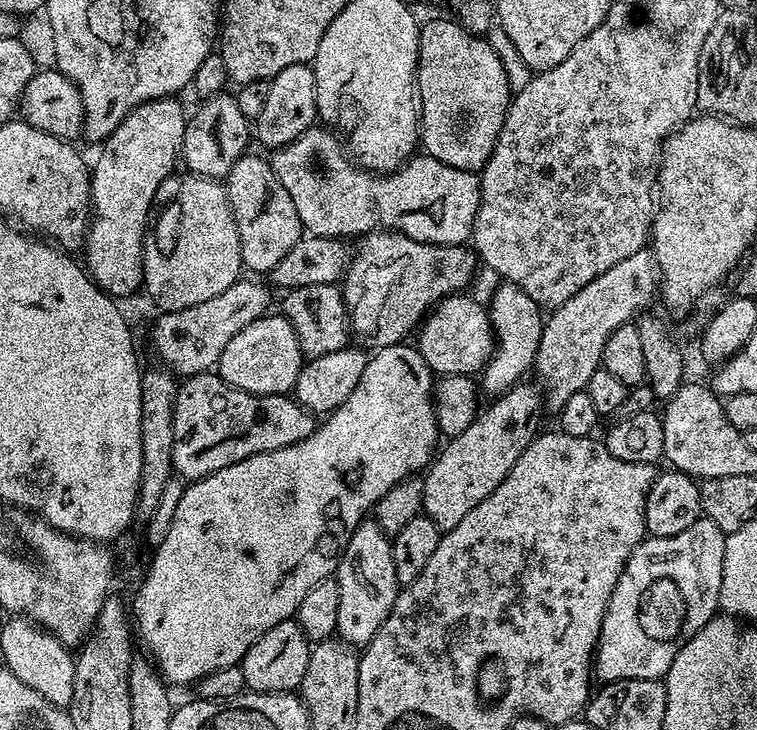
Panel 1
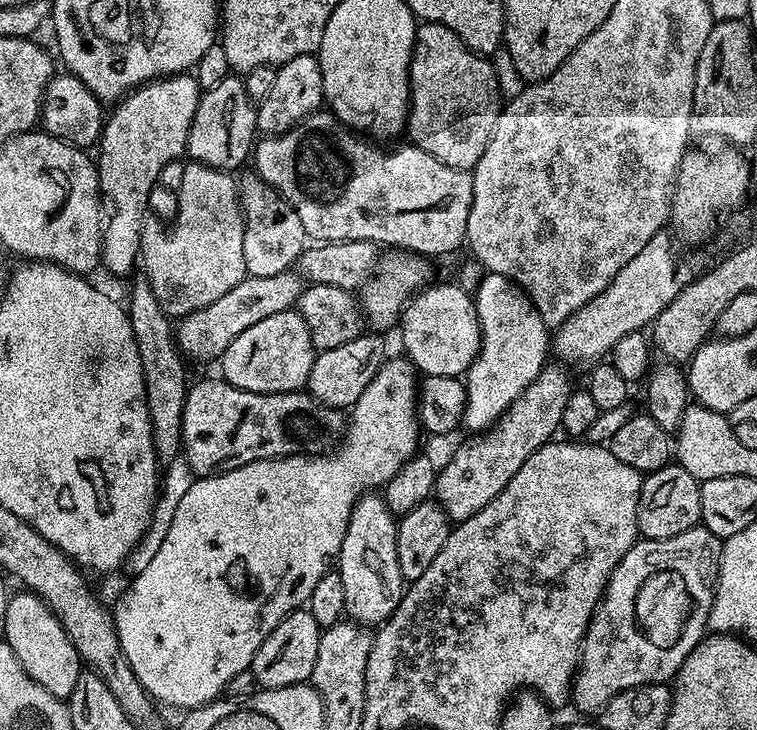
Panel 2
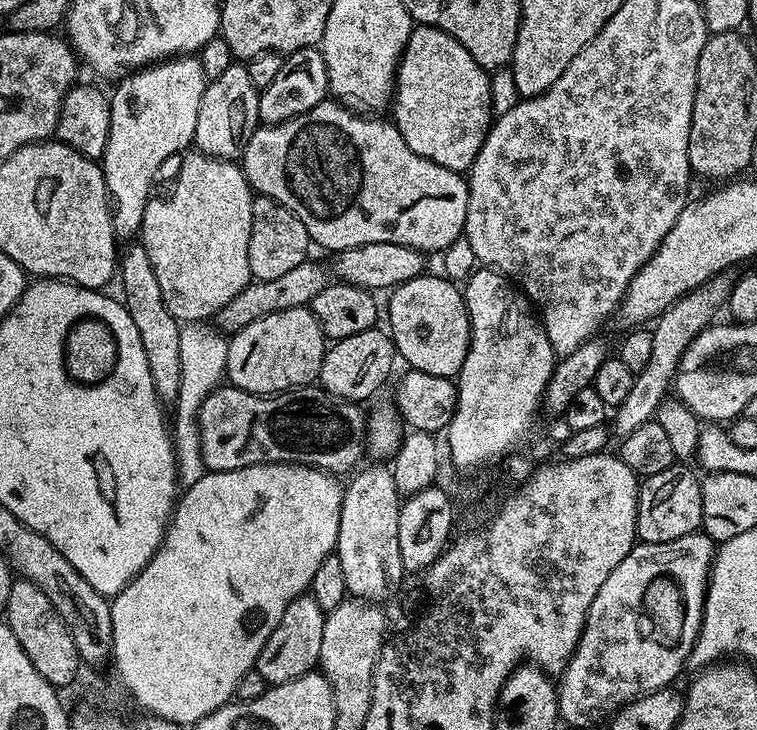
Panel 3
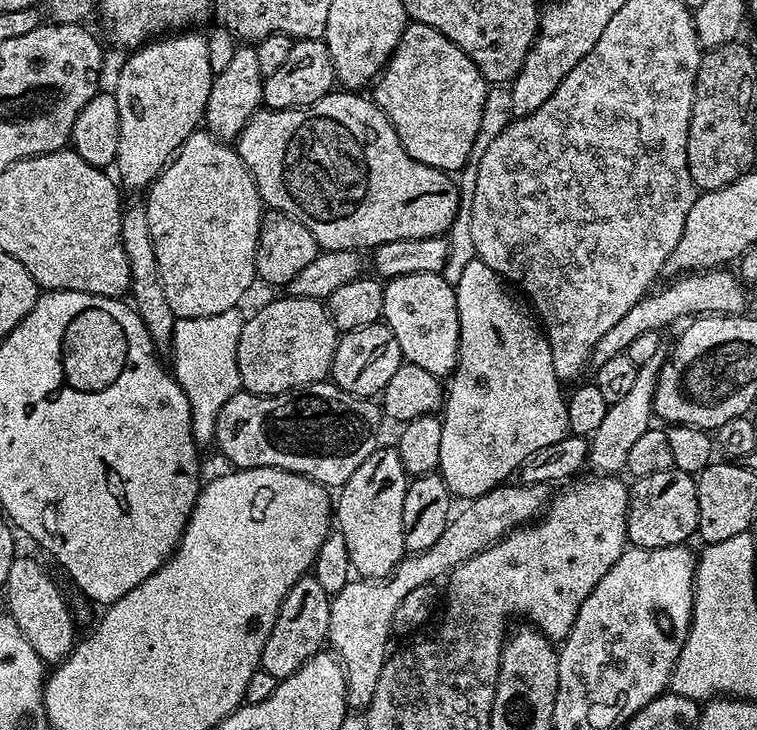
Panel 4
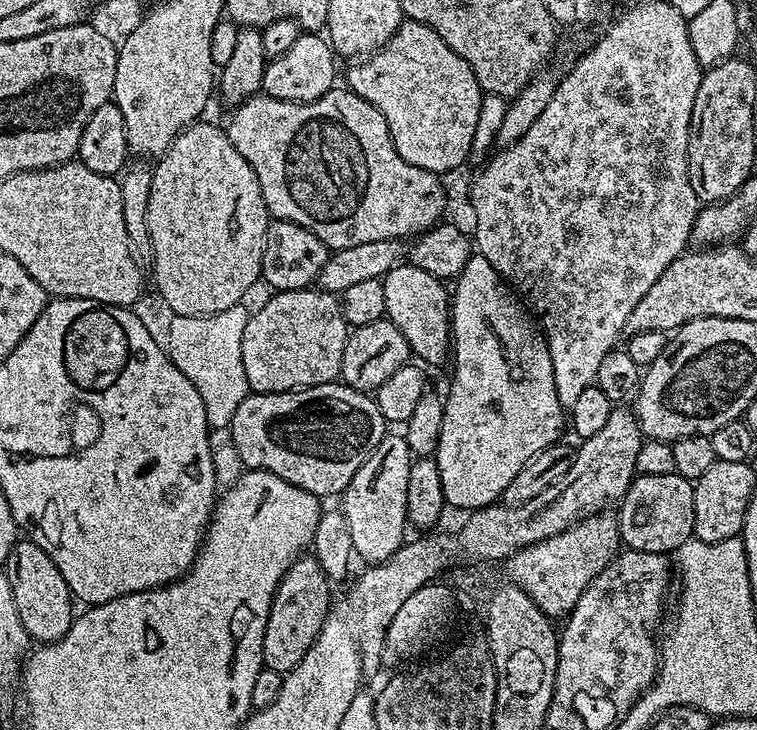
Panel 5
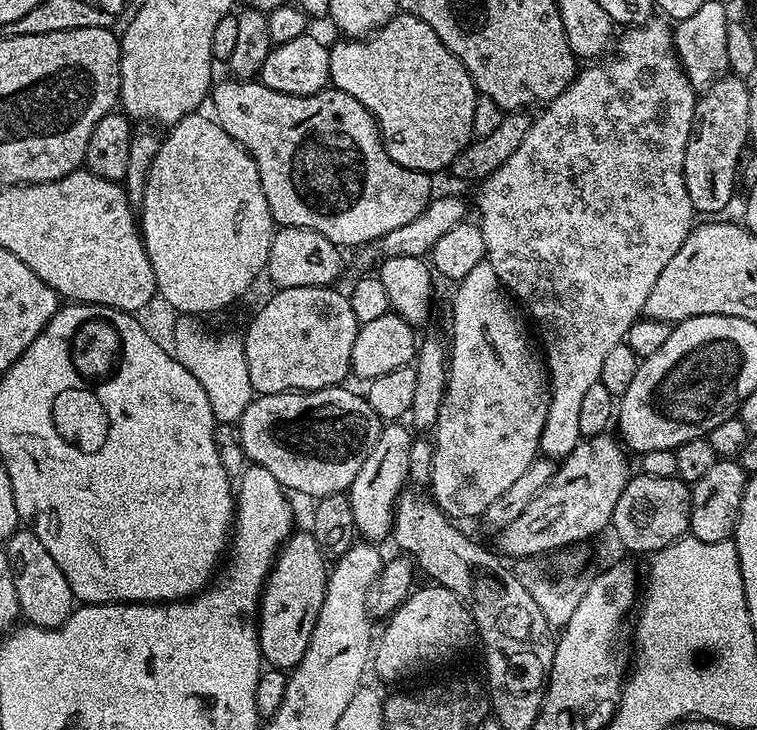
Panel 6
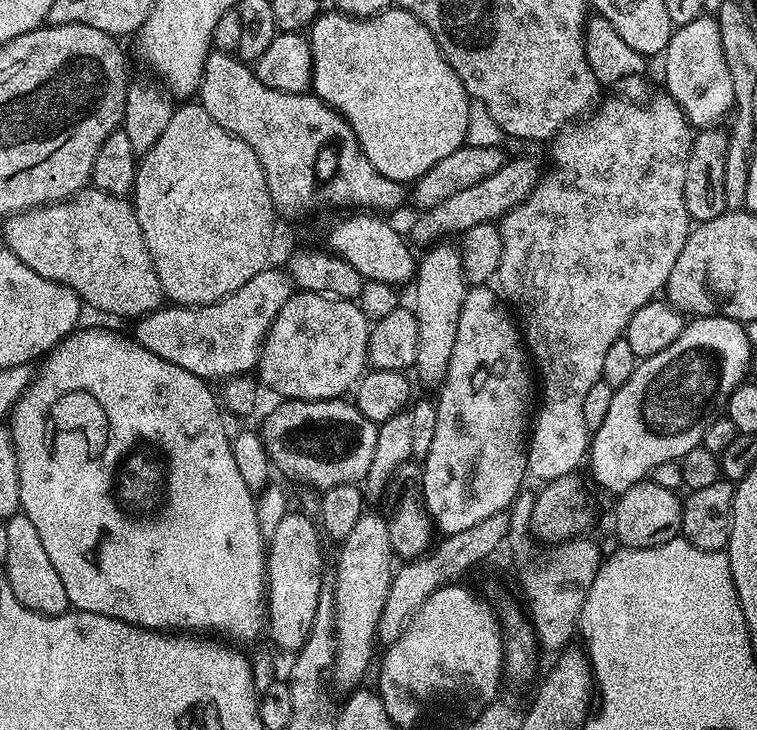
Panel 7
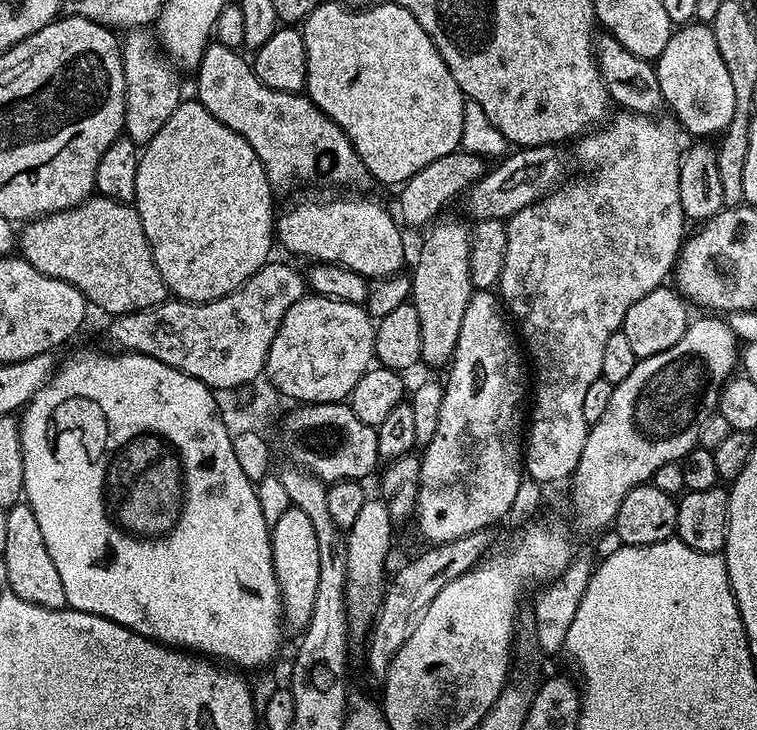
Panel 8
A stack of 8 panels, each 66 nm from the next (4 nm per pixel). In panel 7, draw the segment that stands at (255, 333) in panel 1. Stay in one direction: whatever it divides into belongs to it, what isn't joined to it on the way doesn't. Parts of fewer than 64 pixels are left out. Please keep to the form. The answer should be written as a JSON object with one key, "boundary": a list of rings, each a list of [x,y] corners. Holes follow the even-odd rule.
{"boundary":[[[297,291],[284,303],[278,310],[272,324],[269,325],[264,335],[264,341],[260,345],[260,356],[258,359],[258,380],[261,385],[264,384],[272,392],[277,392],[280,398],[289,400],[334,400],[345,395],[344,391],[355,389],[359,379],[366,371],[368,361],[368,333],[370,331],[370,322],[362,314],[359,303],[356,300],[342,300],[334,296],[329,296],[322,292],[301,292]]]}

